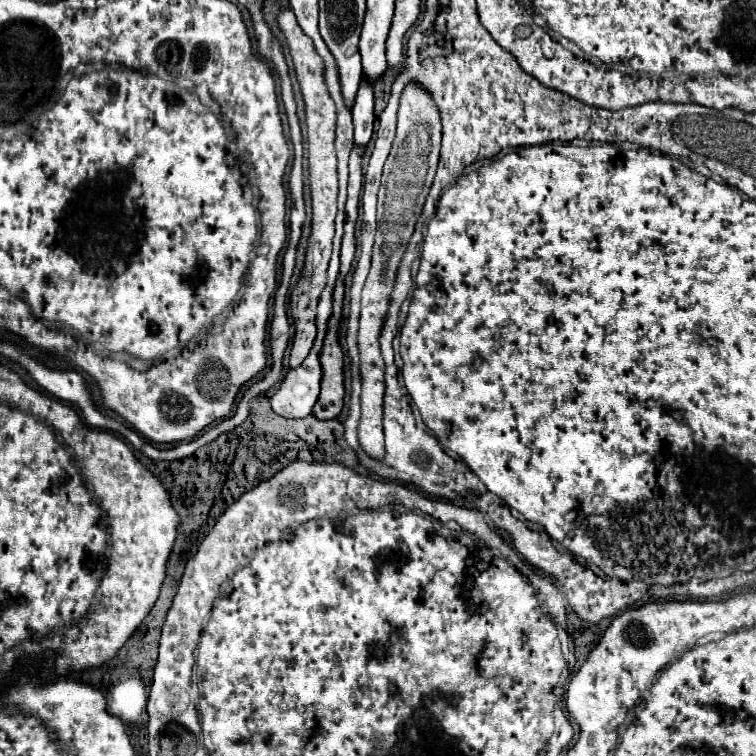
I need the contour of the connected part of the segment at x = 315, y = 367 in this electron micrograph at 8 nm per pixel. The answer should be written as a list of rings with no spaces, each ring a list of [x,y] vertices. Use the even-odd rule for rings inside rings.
[[[323,288],[321,292],[321,298],[319,298],[319,306],[317,306],[317,320],[323,322],[323,326],[317,326],[317,338],[315,338],[315,344],[311,348],[311,352],[307,354],[307,360],[303,360],[303,364],[299,368],[289,368],[285,378],[281,380],[277,392],[269,398],[271,402],[271,408],[275,414],[283,416],[283,418],[305,418],[311,414],[311,408],[313,404],[317,402],[317,396],[319,396],[319,382],[321,382],[321,364],[319,364],[319,350],[323,346],[323,338],[325,338],[325,332],[327,332],[327,318],[331,316],[331,294],[327,292],[327,288]]]

